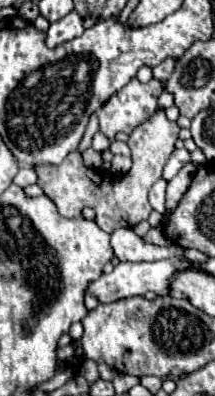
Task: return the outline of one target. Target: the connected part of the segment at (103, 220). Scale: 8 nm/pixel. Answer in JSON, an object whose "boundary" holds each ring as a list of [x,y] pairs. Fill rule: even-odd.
{"boundary":[[[155,111],[147,121],[143,121],[131,131],[127,143],[131,147],[133,165],[121,179],[115,179],[115,175],[105,173],[101,169],[87,169],[83,165],[81,153],[73,151],[59,165],[35,165],[33,169],[37,173],[37,185],[57,205],[57,211],[63,217],[75,217],[85,207],[91,207],[97,215],[97,225],[103,231],[111,233],[117,227],[133,229],[139,221],[145,221],[151,213],[147,193],[151,185],[157,179],[161,179],[163,165],[171,157],[177,137],[179,137],[179,125],[175,121],[169,121],[163,111]],[[91,177],[97,177],[97,181],[93,181]]]}

